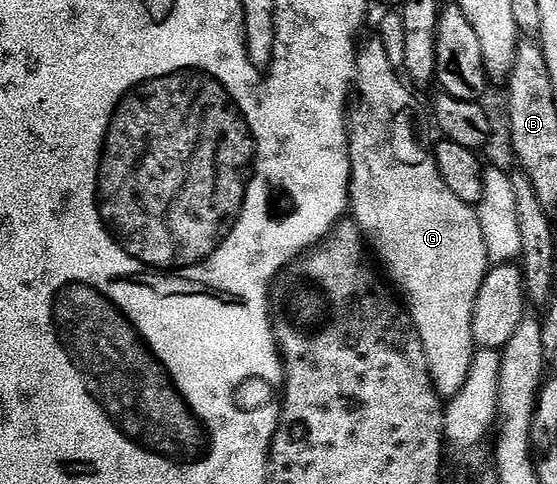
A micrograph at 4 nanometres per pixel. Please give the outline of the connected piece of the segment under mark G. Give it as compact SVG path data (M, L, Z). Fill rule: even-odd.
M373 36L366 46L364 43L358 49L355 101L347 114L349 160L353 164L349 177L349 204L352 221L360 228L368 249L377 253L376 261L379 266L381 261L380 269L383 274L385 269L386 274L384 277L399 295L409 319L413 321L427 356L427 368L434 388L442 399L450 400L463 388L468 372L471 371L475 353L475 296L479 296L479 288L491 269L491 263L476 209L463 204L463 200L459 200L459 196L455 196L455 192L443 184L436 157L430 151L429 154L425 151L424 144L413 131L413 118L409 115L409 105L413 102L412 92L391 64L380 36Z

